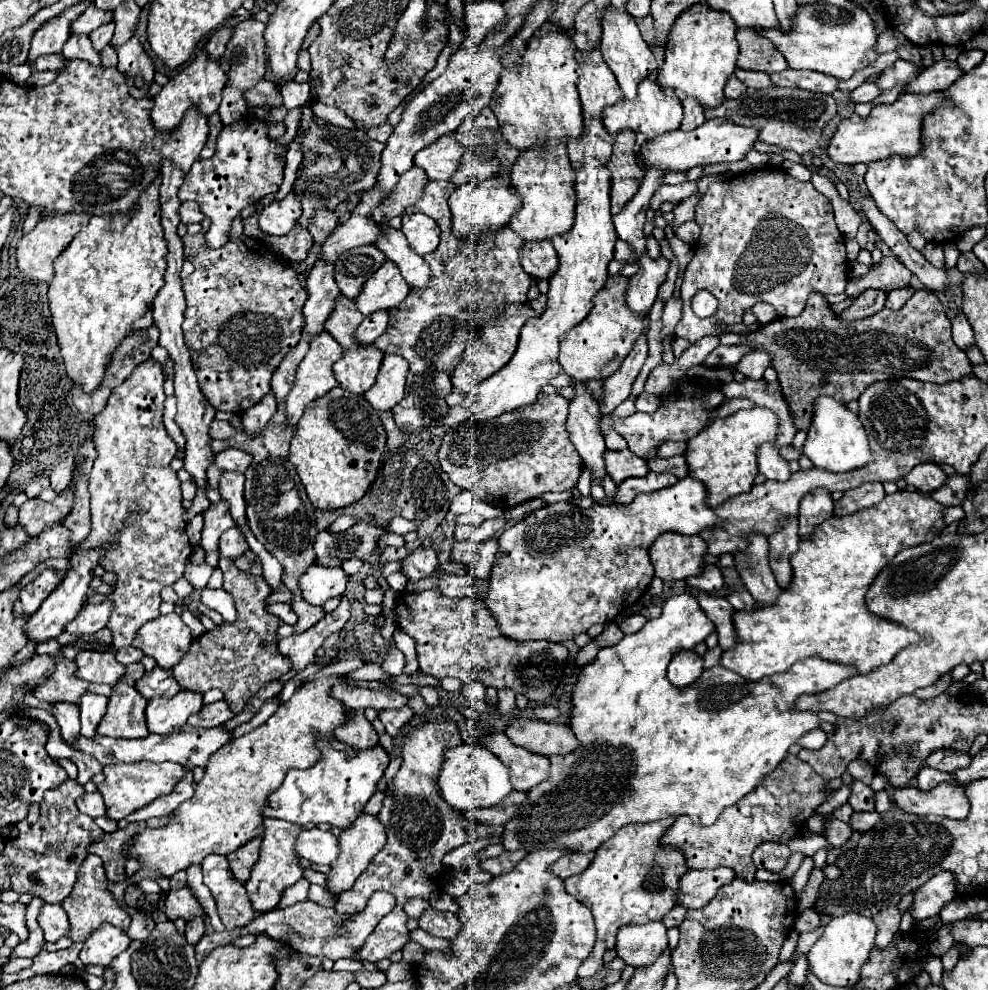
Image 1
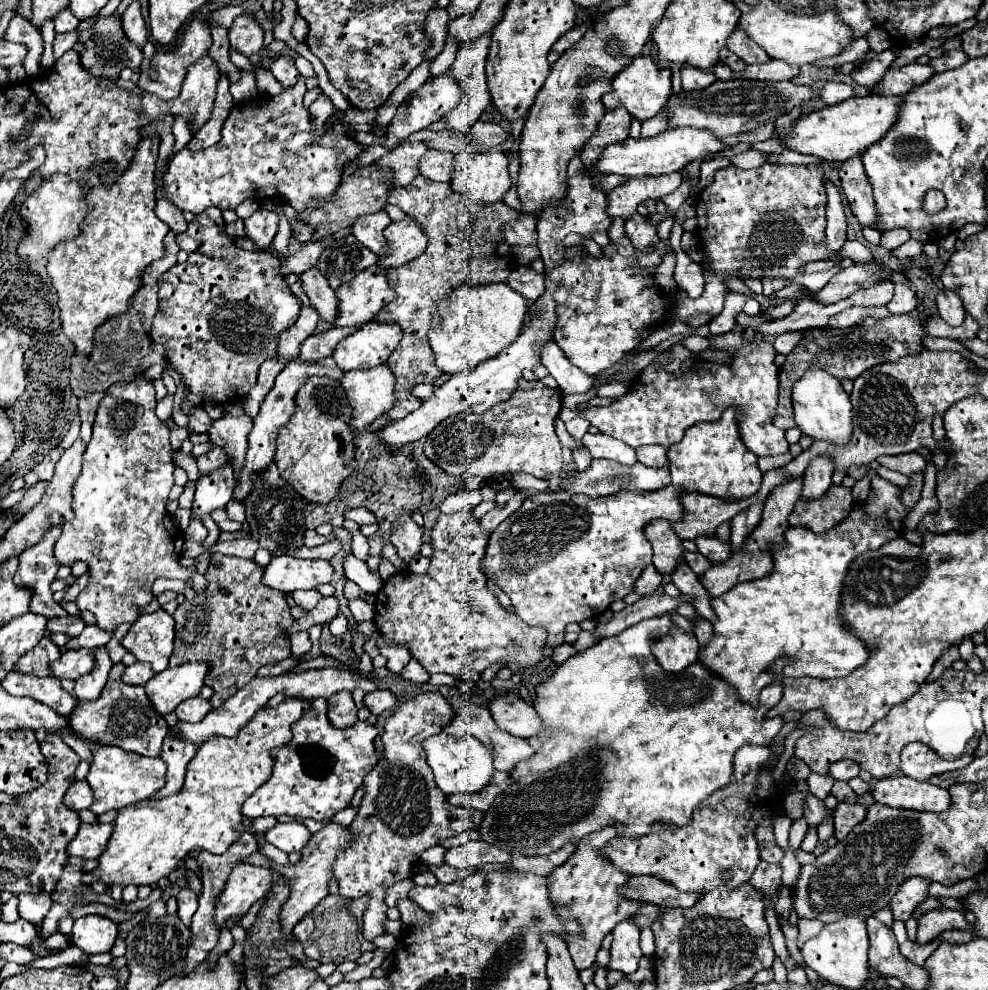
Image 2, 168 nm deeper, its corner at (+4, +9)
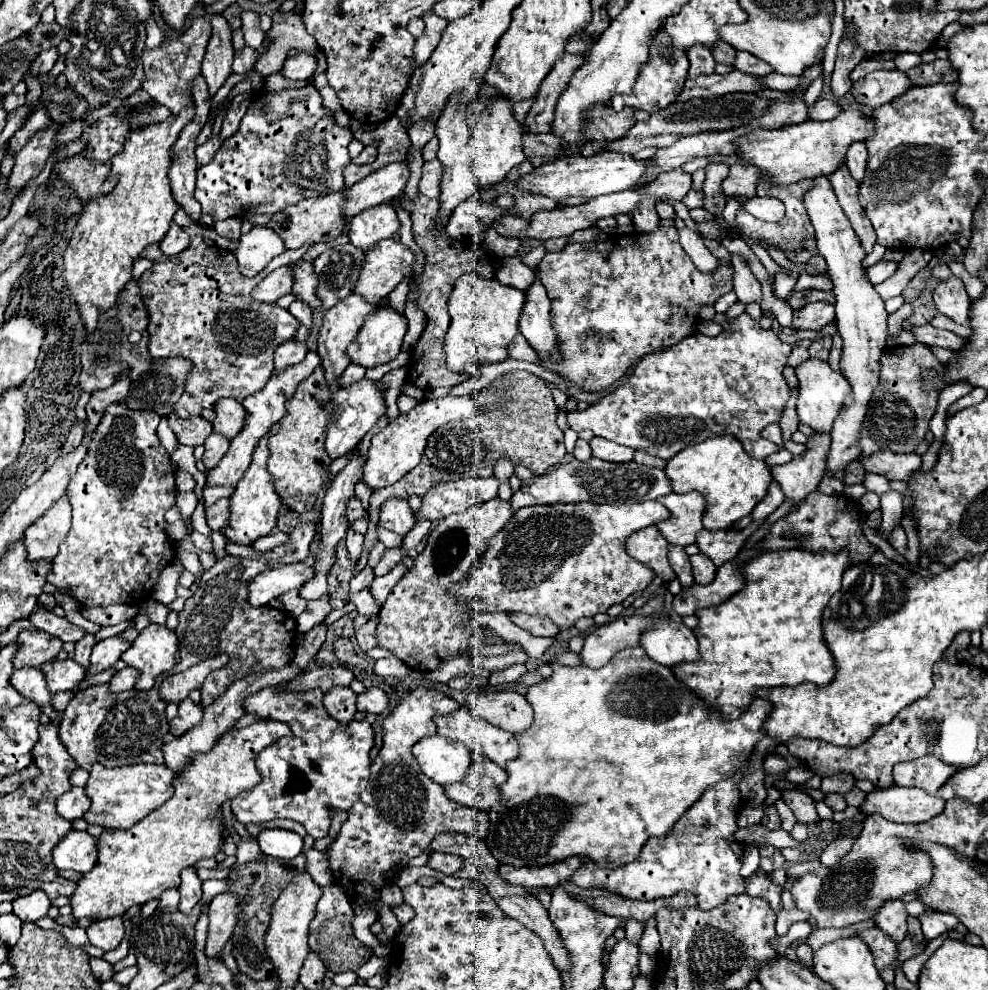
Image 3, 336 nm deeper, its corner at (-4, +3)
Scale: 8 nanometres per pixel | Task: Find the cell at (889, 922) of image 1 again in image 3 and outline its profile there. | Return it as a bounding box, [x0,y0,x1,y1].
[857,927,901,971]

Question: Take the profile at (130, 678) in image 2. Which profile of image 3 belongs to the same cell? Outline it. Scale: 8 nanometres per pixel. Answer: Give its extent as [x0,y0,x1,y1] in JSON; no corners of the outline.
[109,667,139,693]

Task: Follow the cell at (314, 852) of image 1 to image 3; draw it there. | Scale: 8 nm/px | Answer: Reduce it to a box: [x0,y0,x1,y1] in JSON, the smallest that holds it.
[257,829,303,859]

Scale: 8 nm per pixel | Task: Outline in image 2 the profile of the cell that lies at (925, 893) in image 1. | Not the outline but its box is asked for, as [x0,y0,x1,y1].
[891,879,931,921]

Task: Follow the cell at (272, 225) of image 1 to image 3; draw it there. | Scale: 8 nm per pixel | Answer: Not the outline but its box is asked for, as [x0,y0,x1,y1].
[235,227,285,277]

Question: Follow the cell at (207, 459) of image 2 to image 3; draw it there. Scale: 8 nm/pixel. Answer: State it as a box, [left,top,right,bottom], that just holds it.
[203,433,229,469]

